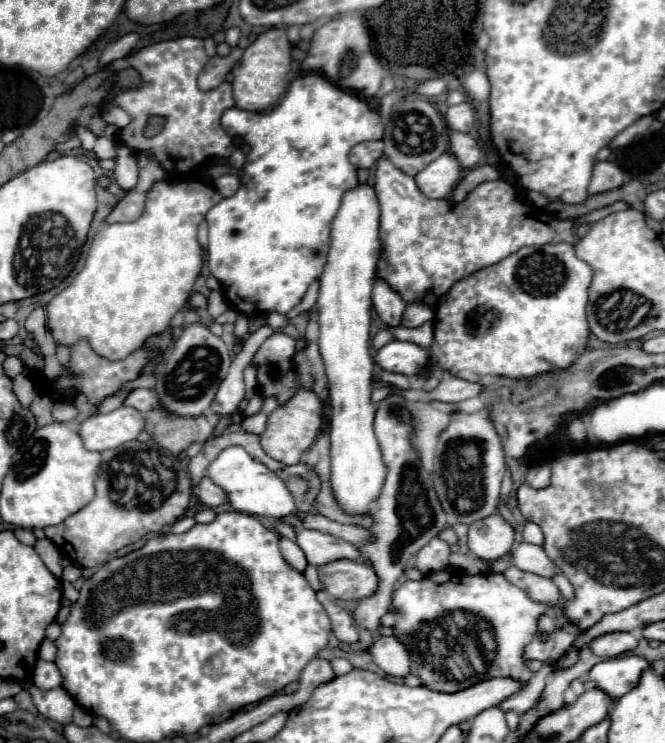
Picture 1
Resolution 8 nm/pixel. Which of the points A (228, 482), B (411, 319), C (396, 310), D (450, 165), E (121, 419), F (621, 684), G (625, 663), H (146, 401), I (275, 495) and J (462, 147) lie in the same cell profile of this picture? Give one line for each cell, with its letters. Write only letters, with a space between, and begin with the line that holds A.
A I
B
C
D
E
F G
H
J

